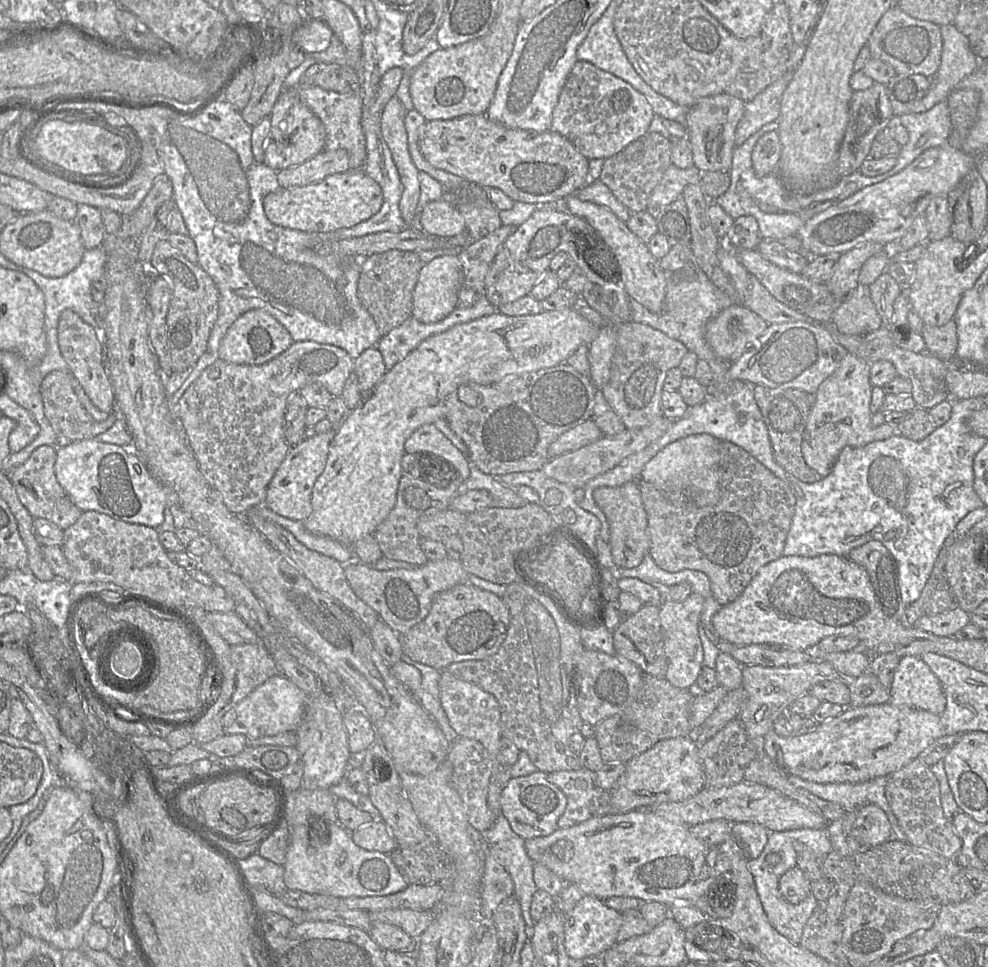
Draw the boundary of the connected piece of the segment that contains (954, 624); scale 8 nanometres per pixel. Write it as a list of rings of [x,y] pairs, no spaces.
[[[956,606],[941,614],[922,616],[915,623],[915,627],[936,636],[953,637],[970,622],[970,613]]]

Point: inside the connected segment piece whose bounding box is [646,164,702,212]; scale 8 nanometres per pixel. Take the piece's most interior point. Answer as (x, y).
(674, 180)

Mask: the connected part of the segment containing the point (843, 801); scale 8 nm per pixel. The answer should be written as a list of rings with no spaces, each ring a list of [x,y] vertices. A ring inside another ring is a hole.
[[[789,775],[790,781],[799,788],[823,800],[836,803],[846,811],[858,811],[867,804],[880,807],[887,815],[893,837],[907,842],[906,835],[893,814],[885,796],[887,776],[880,776],[861,783],[817,783]]]

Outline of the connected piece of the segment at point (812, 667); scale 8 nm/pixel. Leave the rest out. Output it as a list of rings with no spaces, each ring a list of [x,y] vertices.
[[[827,661],[807,662],[792,667],[743,666],[742,686],[745,689],[745,698],[739,719],[759,755],[764,754],[765,735],[780,716],[786,715],[790,705],[815,684],[833,680],[845,680],[845,677]]]

